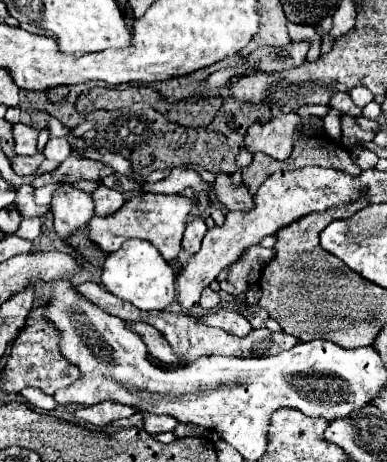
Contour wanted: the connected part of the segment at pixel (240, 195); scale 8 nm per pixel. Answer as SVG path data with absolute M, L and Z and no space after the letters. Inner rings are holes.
M216 172L214 184L210 184L210 192L228 208L228 210L250 210L252 194L246 184L234 186L232 174Z

